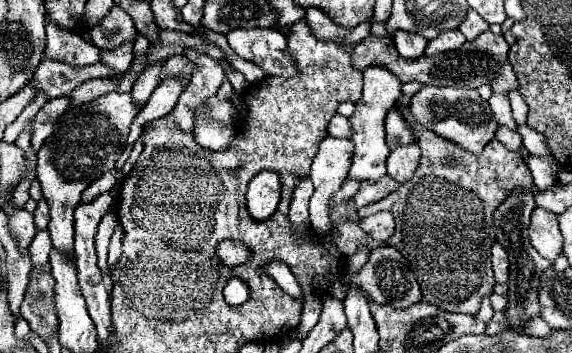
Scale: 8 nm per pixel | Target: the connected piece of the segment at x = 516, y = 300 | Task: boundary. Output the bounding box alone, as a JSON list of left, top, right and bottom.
[494,189,552,327]

